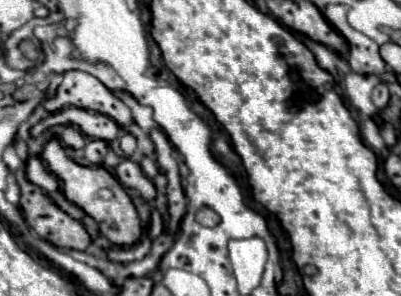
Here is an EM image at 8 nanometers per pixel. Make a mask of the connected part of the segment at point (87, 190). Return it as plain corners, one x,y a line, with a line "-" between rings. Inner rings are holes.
50,139
50,141
46,143
46,147
44,147
44,151
42,151
42,159
46,159
50,171
62,181
62,191
64,191
64,195
66,195
72,203
80,205
90,217
96,219
96,223
98,223
98,227
100,227
100,231
102,231
104,237
108,237
114,245
122,245
122,247
134,245
134,243
140,239
142,227
140,227
140,217
138,217
138,213
136,213
136,209
134,209
134,203
132,203
132,199
128,197
128,193
122,189
122,185
118,183
118,179
112,177
112,173
110,173
108,169
104,169
104,167
100,167
100,165
96,165
96,167
82,167
82,165
78,165
76,161
72,161
72,159
66,155
66,151
64,151
64,147
60,145
58,139
-
100,189
110,189
110,191
114,193
112,199
102,199
102,197
98,195

